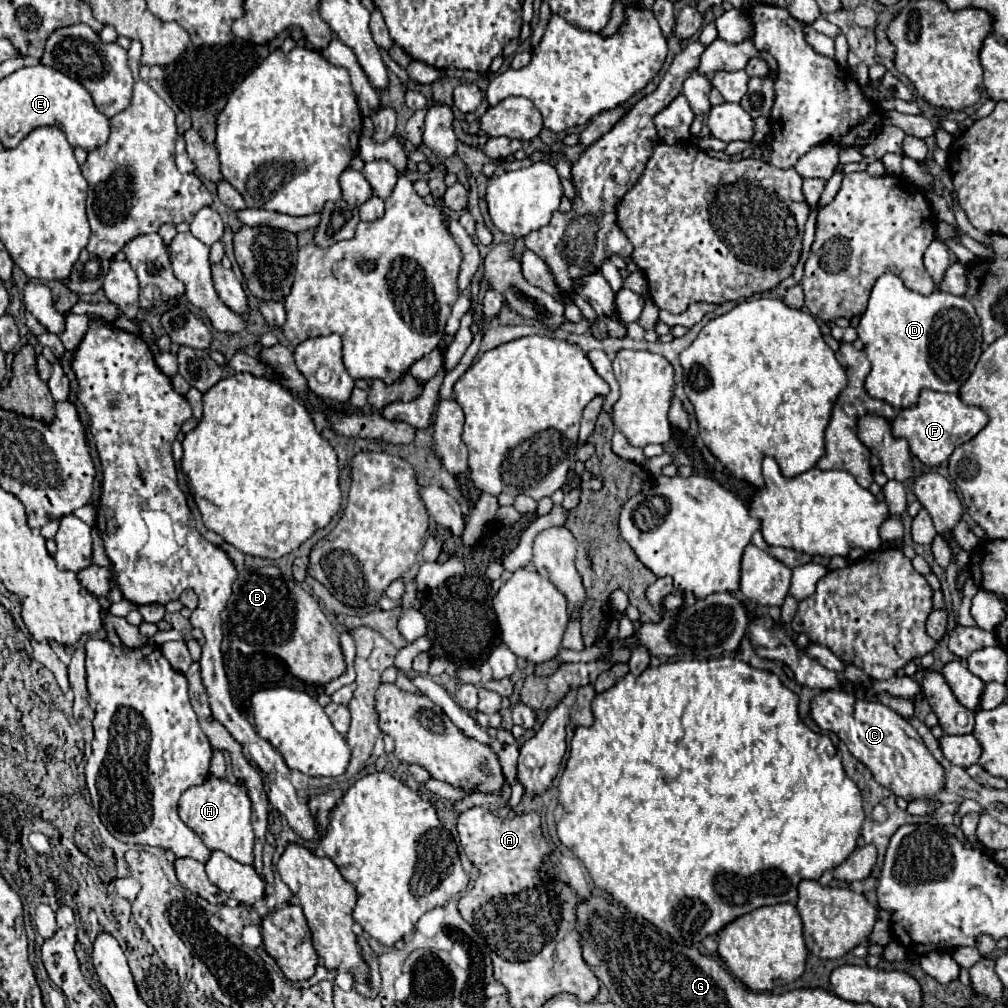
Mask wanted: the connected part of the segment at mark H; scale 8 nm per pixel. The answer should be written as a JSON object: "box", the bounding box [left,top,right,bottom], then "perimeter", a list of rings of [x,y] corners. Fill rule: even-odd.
{"box":[178,776,254,864],"perimeter":[[[208,776],[202,786],[188,788],[178,804],[180,820],[194,830],[208,850],[222,850],[230,858],[240,864],[252,864],[254,860],[254,832],[252,832],[252,804],[246,790],[238,784],[230,784],[228,780]]]}

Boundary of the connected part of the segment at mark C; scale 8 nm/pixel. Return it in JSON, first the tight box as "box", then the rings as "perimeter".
{"box":[810,690,944,800],"perimeter":[[[822,690],[812,698],[810,716],[822,730],[836,732],[852,756],[874,774],[876,782],[890,788],[896,796],[906,800],[934,800],[944,788],[942,766],[926,750],[910,722],[892,712],[888,706],[860,700],[846,690]]]}

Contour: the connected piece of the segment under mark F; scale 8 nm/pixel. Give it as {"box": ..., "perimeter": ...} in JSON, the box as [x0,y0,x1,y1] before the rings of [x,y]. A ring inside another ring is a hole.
{"box":[892,390,988,466],"perimeter":[[[922,390],[920,400],[914,408],[904,408],[892,420],[892,434],[896,438],[906,438],[910,444],[910,452],[926,466],[938,466],[950,458],[950,454],[964,442],[972,440],[984,426],[988,424],[988,416],[976,408],[964,404],[958,394]]]}

